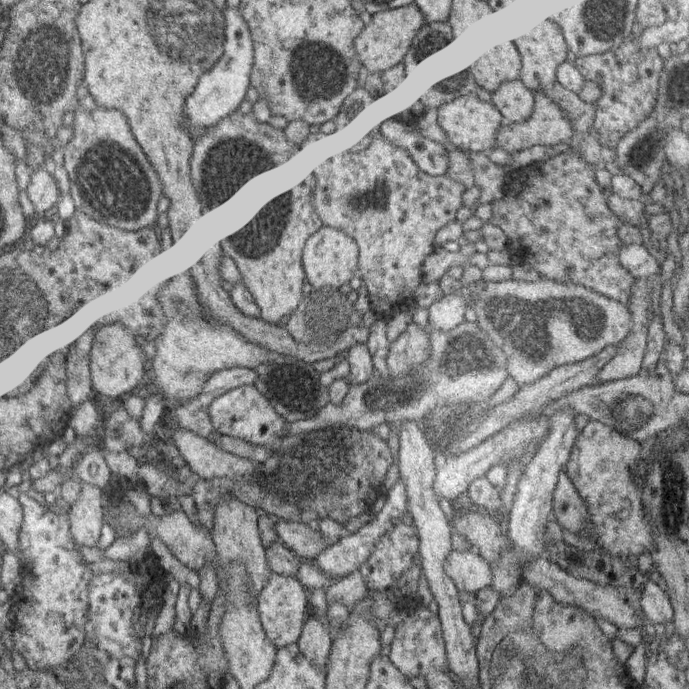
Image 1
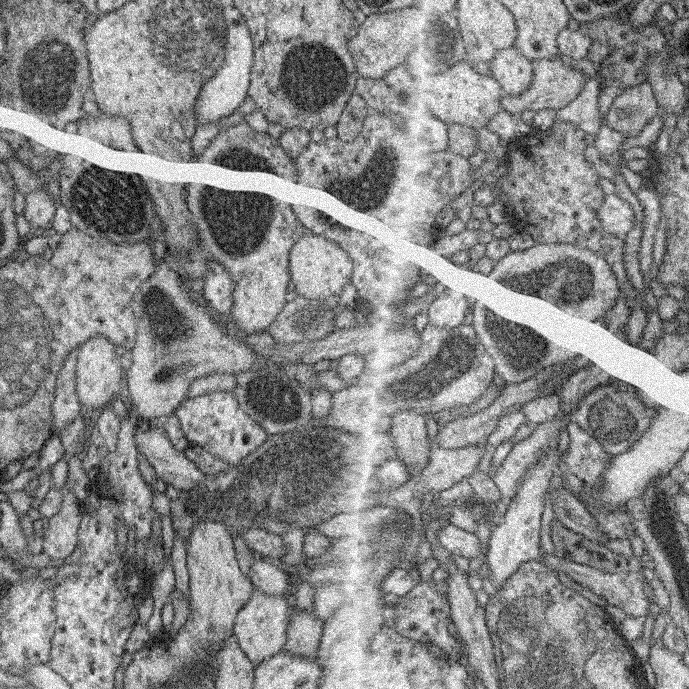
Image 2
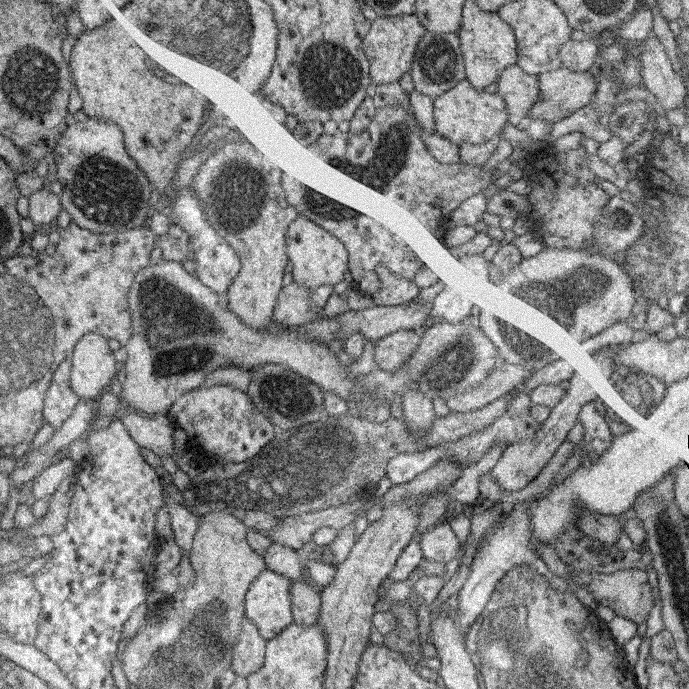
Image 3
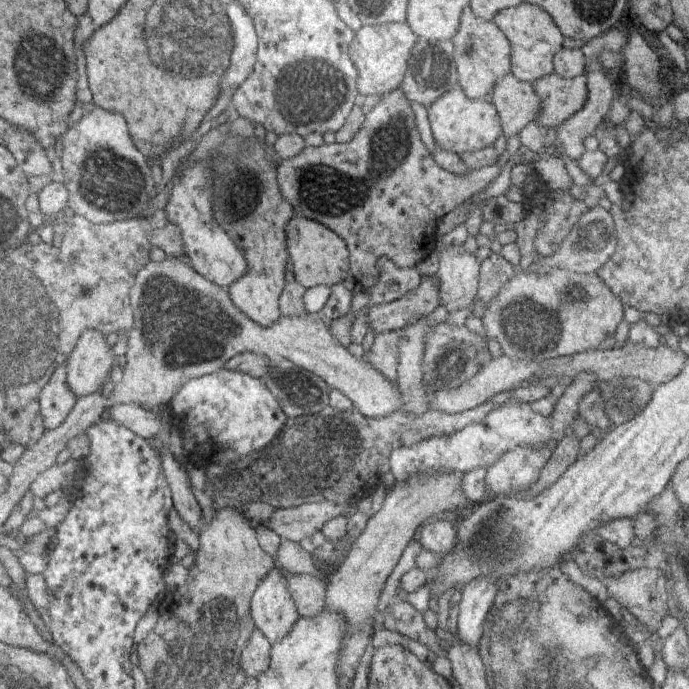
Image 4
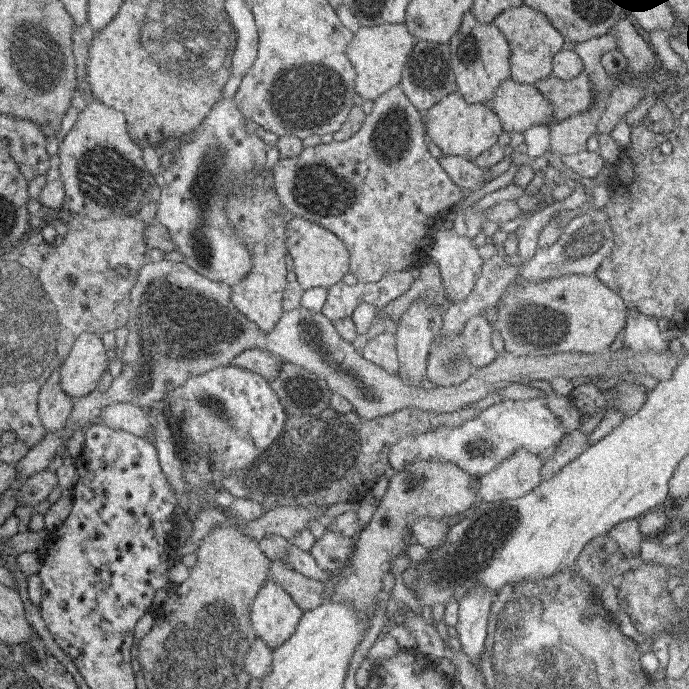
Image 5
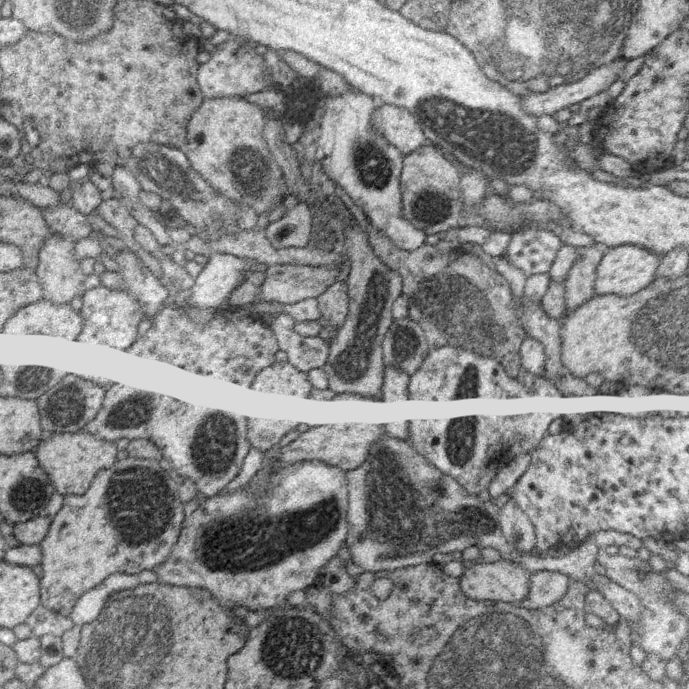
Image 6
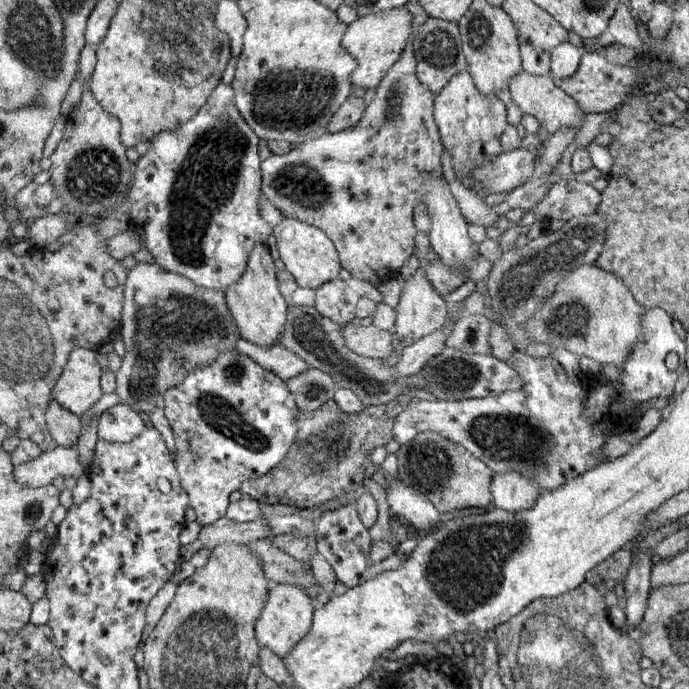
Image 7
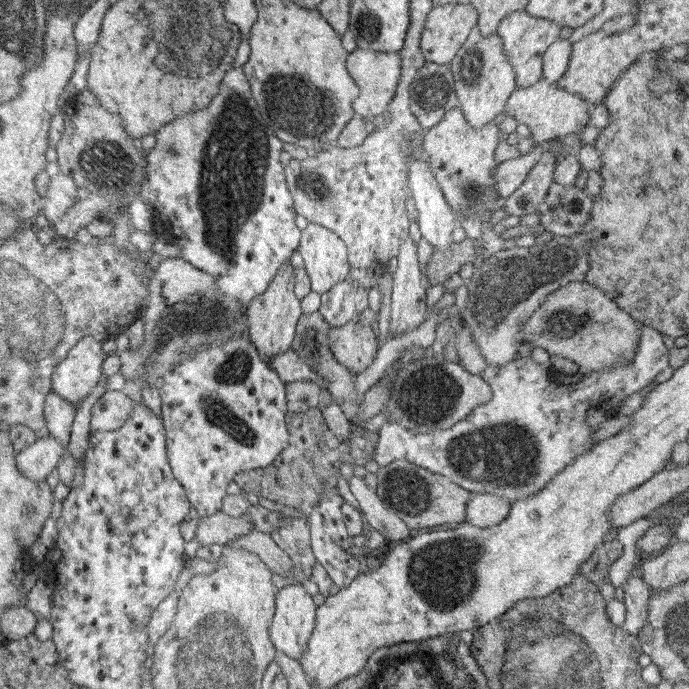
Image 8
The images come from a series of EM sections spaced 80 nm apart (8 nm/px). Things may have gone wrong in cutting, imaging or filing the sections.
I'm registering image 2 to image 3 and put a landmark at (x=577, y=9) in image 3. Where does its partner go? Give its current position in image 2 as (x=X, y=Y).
(x=576, y=0)

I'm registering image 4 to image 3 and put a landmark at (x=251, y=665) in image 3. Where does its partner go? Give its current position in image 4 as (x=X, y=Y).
(x=256, y=663)

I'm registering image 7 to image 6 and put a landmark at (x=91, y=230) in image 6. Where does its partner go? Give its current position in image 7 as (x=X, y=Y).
(x=554, y=147)

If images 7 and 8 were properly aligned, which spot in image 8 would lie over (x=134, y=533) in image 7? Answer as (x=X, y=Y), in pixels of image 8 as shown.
(x=133, y=530)

